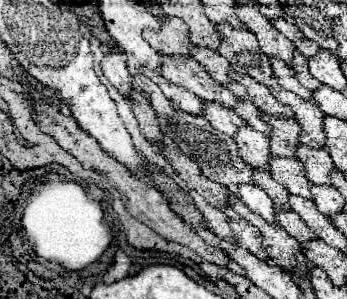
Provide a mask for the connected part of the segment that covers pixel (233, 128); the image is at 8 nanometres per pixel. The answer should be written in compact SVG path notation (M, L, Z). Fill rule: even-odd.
M205 102L205 118L215 130L229 136L235 136L235 132L243 126L243 120L239 120L233 110L227 110L217 102Z

